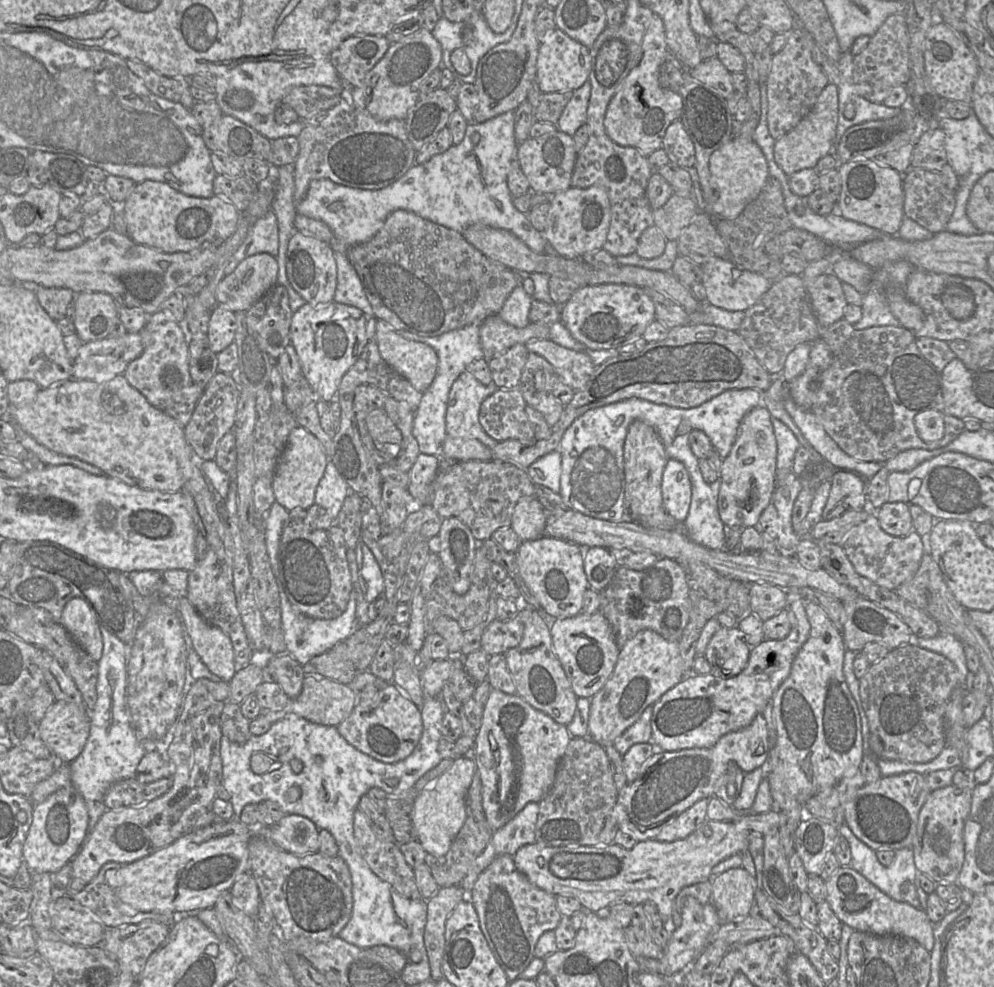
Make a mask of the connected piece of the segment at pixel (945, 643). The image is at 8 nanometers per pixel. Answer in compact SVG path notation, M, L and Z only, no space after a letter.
M941 631L933 638L913 635L910 645L919 646L948 658L959 671L959 685L966 681L969 670L966 665L964 645L954 636Z

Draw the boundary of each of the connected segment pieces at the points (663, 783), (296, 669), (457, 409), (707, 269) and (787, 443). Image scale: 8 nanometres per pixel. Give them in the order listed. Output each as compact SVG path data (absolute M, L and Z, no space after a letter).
M758 714L748 727L727 733L709 748L664 751L654 746L653 755L643 763L637 778L618 791L615 811L619 830L630 835L637 842L656 839L661 829L669 821L689 809L696 802L714 797L717 782L726 774L730 763L736 763L745 773L748 773L761 768L768 761L770 750L766 721L761 714Z
M275 654L263 669L265 680L277 683L290 699L300 695L306 674L302 665L289 654Z
M469 372L461 373L451 386L445 415L446 433L448 437L475 439L493 449L499 444L483 430L479 422L479 411L482 402L498 389L493 383L483 385Z
M711 258L702 270L706 303L728 311L745 312L772 284L759 274L739 269L729 258Z
M772 417L772 425L774 434L777 442L777 475L776 475L776 486L778 481L782 481L783 478L792 472L792 466L794 456L797 449L800 447L800 443L793 432L780 420Z

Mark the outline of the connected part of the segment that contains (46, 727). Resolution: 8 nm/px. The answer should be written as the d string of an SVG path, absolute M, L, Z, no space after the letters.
M56 700L38 724L41 739L60 763L71 764L82 752L90 733L89 710Z

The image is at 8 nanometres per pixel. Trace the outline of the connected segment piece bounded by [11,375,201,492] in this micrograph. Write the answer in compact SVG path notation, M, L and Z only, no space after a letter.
M117 375L105 382L69 379L48 388L40 388L29 403L11 407L11 418L48 449L80 459L100 468L109 477L142 489L181 492L192 472L191 459L201 464L185 438L184 427L152 406L123 375Z

